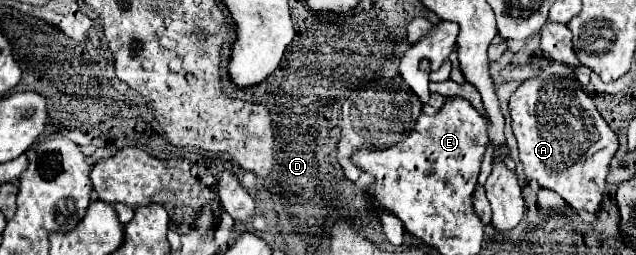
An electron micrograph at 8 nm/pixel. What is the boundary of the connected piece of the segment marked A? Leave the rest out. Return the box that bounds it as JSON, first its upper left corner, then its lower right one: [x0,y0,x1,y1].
[509,56,619,214]

